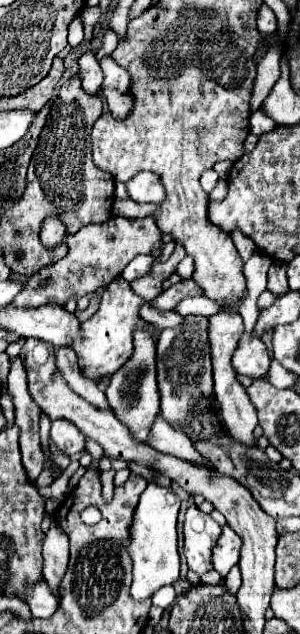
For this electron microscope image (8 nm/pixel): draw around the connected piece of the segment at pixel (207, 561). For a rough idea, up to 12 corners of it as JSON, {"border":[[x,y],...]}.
{"border":[[191,505],[185,513],[187,565],[199,577],[213,569],[221,525]]}

